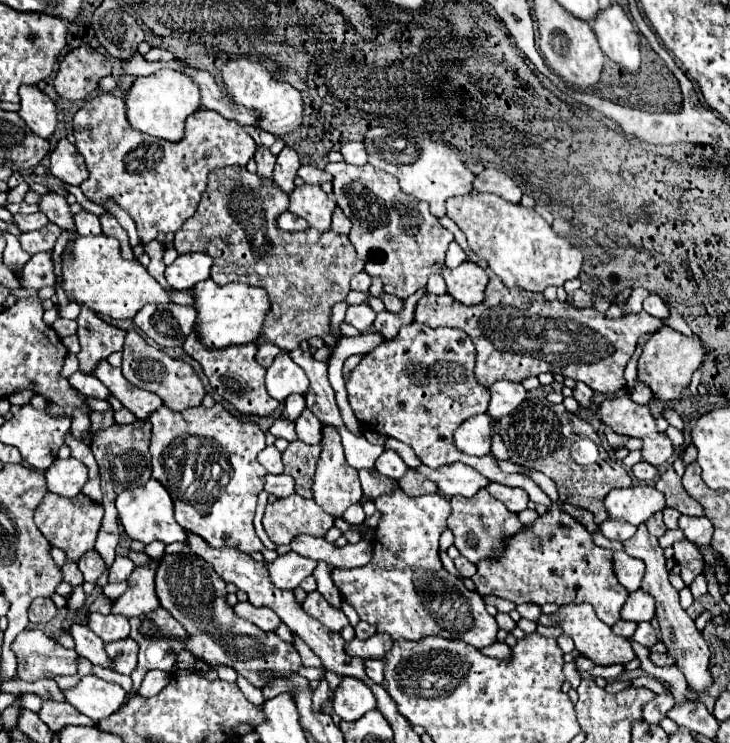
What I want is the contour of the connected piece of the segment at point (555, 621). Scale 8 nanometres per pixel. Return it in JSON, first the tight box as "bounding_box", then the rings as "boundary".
{"bounding_box":[538,603,637,665],"boundary":[[[568,603],[568,605],[562,605],[562,607],[560,607],[556,613],[552,613],[552,615],[542,615],[542,617],[538,619],[538,623],[546,625],[546,627],[558,625],[564,635],[568,635],[568,637],[574,639],[574,645],[576,645],[576,649],[580,651],[580,655],[592,659],[596,665],[628,663],[628,661],[637,658],[636,653],[632,651],[632,647],[630,647],[630,643],[628,643],[628,639],[614,635],[612,629],[596,617],[592,605],[586,605],[586,603],[580,603],[580,605]]]}

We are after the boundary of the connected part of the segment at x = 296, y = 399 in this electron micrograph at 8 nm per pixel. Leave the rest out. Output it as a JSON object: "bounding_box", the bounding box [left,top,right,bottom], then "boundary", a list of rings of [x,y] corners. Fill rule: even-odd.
{"bounding_box":[282,395,306,421],"boundary":[[[290,395],[290,397],[286,397],[286,401],[284,401],[282,417],[288,419],[288,421],[296,421],[304,409],[306,409],[306,399],[304,399],[304,395]]]}

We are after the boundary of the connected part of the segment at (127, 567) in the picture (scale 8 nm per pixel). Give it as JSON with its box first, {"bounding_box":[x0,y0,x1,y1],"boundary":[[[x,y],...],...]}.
{"bounding_box":[108,557,134,583],"boundary":[[[116,557],[108,573],[108,583],[122,583],[130,577],[132,571],[134,571],[134,563],[128,557]]]}

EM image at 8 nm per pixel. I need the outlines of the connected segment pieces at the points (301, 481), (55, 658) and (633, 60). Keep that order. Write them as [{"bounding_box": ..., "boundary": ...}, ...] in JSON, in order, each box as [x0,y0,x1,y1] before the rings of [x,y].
[{"bounding_box":[282,441,320,497],"boundary":[[[292,441],[282,453],[284,473],[296,481],[296,493],[300,497],[312,497],[312,479],[320,453],[320,445],[306,445],[302,441]]]},{"bounding_box":[12,629,76,681],"boundary":[[[24,629],[12,643],[12,651],[18,657],[16,677],[22,681],[54,679],[58,675],[76,673],[74,649],[62,647],[56,639],[48,637],[40,629]]]},{"bounding_box":[592,5,640,75],"boundary":[[[620,5],[602,9],[592,29],[598,37],[600,49],[610,61],[620,65],[630,75],[636,75],[640,71],[638,31]]]}]

